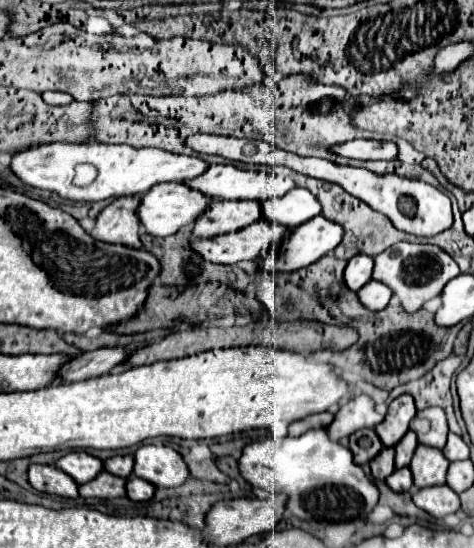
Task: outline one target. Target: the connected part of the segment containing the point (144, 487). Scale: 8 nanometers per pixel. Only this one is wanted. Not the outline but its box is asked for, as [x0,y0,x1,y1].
[125,475,155,501]

